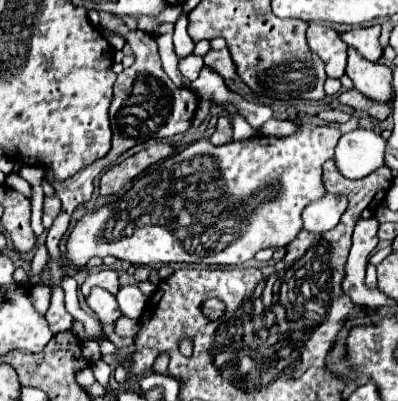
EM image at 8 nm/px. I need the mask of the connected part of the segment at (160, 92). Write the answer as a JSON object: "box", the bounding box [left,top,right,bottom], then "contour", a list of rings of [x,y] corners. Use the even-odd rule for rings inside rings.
{"box":[46,29,194,271],"contour":[[[134,29],[130,31],[126,37],[126,43],[132,47],[132,53],[136,57],[134,65],[124,69],[114,83],[114,101],[110,107],[110,123],[112,123],[112,149],[108,151],[108,155],[104,155],[102,159],[94,161],[92,165],[84,167],[82,171],[78,171],[74,177],[70,177],[68,181],[52,181],[52,187],[56,189],[56,195],[62,201],[62,213],[60,217],[56,217],[54,225],[48,231],[46,237],[46,247],[48,247],[48,255],[52,261],[56,261],[60,265],[62,271],[66,271],[66,263],[62,259],[62,251],[60,251],[60,241],[64,237],[64,233],[70,227],[70,217],[74,213],[74,209],[80,203],[86,203],[92,195],[92,181],[94,177],[106,169],[108,165],[112,165],[124,151],[128,151],[130,147],[148,141],[148,139],[162,139],[162,137],[172,137],[178,133],[184,133],[194,119],[194,93],[188,87],[176,87],[170,77],[164,73],[162,65],[160,65],[160,57],[158,57],[158,47],[154,43],[154,39],[140,31]]]}

